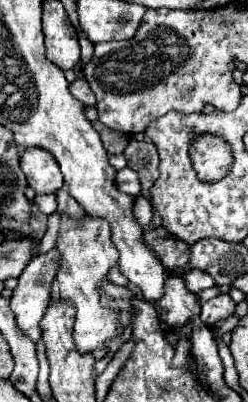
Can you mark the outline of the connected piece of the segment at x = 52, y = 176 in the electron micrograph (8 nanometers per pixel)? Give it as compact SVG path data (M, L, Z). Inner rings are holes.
M25 149L21 169L35 193L57 193L63 187L63 175L57 161L43 149Z

